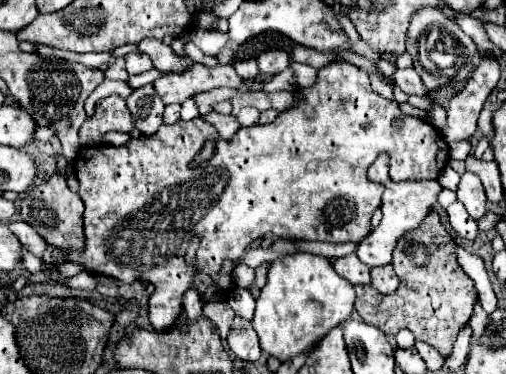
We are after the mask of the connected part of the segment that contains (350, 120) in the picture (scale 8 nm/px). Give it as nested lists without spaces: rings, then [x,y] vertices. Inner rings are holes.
[[[334,62],[328,64],[324,68],[318,70],[318,80],[312,88],[306,90],[298,90],[296,94],[296,102],[290,110],[280,112],[276,122],[266,124],[266,126],[250,126],[250,128],[240,128],[232,140],[224,140],[214,126],[210,126],[208,122],[204,122],[202,118],[194,118],[194,120],[178,120],[176,124],[162,124],[160,130],[154,136],[142,136],[138,140],[130,140],[122,146],[108,146],[108,144],[98,144],[98,146],[86,146],[78,150],[78,158],[74,160],[74,174],[80,182],[78,188],[78,196],[82,198],[86,212],[84,212],[84,236],[86,236],[86,244],[80,250],[66,250],[66,258],[68,262],[76,262],[82,266],[84,272],[88,274],[98,274],[98,276],[112,276],[116,280],[122,280],[126,284],[132,284],[134,280],[146,280],[150,284],[156,286],[154,294],[148,300],[148,312],[150,312],[150,324],[154,326],[154,330],[162,332],[166,328],[170,328],[178,316],[184,310],[184,292],[186,290],[196,290],[202,302],[222,302],[230,296],[230,290],[234,288],[234,280],[232,276],[224,276],[222,274],[222,262],[228,258],[230,262],[238,262],[242,258],[242,254],[246,252],[246,248],[254,242],[264,238],[266,234],[274,234],[278,238],[288,238],[288,240],[322,240],[322,242],[362,242],[368,232],[370,232],[370,218],[372,212],[380,206],[380,198],[384,192],[384,184],[376,184],[370,182],[366,172],[370,168],[370,164],[376,160],[376,156],[380,152],[388,152],[390,154],[390,178],[392,180],[428,180],[428,178],[438,178],[438,174],[444,170],[444,166],[448,164],[448,144],[444,142],[442,134],[428,122],[414,118],[414,116],[406,116],[400,112],[398,104],[392,100],[382,98],[380,94],[376,94],[370,86],[368,74],[362,72],[358,66],[350,64],[350,62]],[[192,236],[200,236],[200,246],[196,250],[196,260],[194,264],[188,264],[184,260],[186,250],[188,250],[188,242]]]

